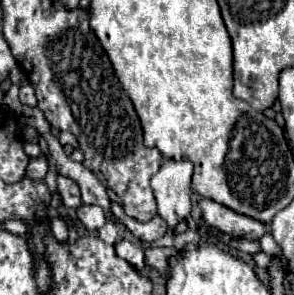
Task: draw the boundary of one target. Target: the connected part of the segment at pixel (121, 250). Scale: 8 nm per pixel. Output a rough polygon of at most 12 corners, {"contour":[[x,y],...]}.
{"contour":[[128,239],[116,243],[116,255],[136,271],[144,271],[144,251],[140,243]]}

